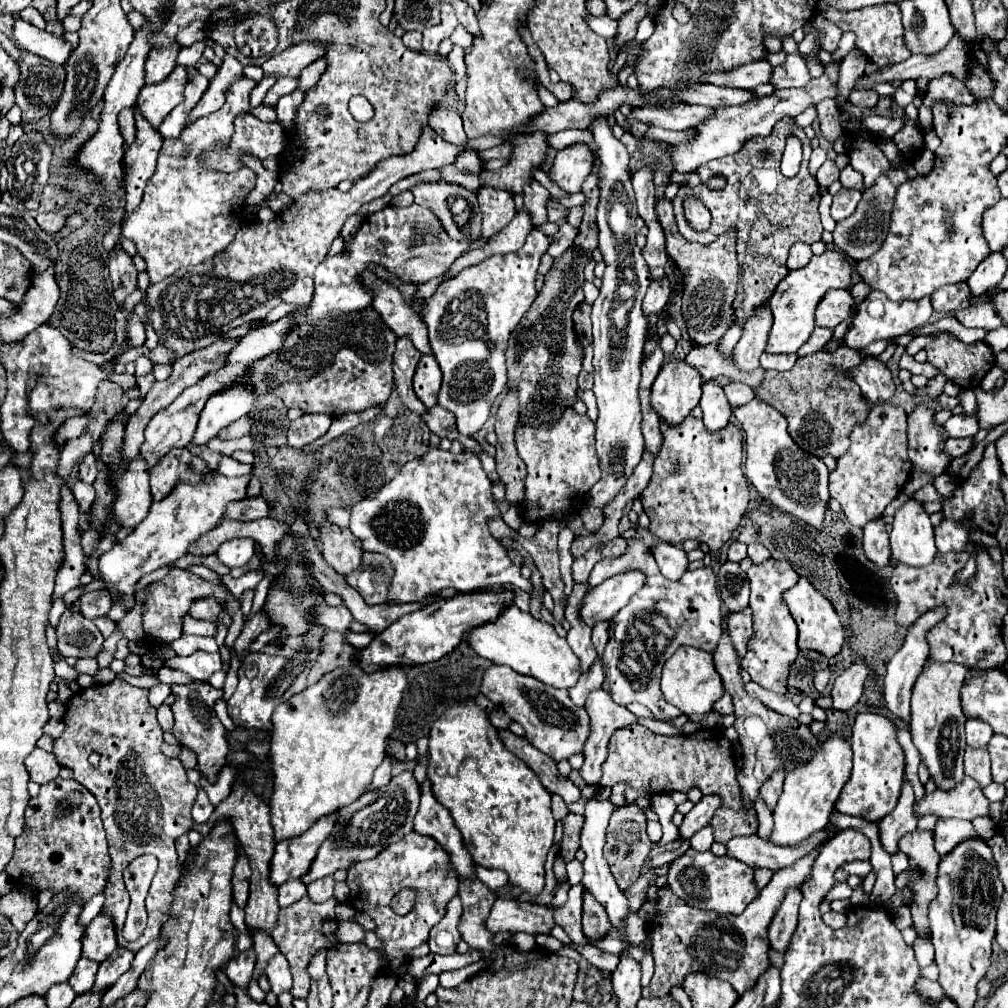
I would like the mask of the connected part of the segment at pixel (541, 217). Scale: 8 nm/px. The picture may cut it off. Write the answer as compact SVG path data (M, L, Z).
M530 182L524 188L524 210L530 212L534 226L542 226L548 222L548 212L546 212L548 200L550 200L548 190L542 188L538 182Z

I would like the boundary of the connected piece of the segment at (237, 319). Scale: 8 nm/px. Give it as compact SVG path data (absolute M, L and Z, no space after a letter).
M428 126L422 130L422 138L412 154L382 160L366 178L358 180L350 192L340 192L338 188L326 192L310 190L288 210L276 214L272 224L244 222L234 242L210 262L182 268L170 278L150 284L150 320L156 334L164 336L166 346L180 358L188 352L210 346L228 328L264 320L280 302L306 306L314 292L314 268L326 258L344 220L350 214L356 214L362 204L382 198L398 180L428 168L444 168L452 164L456 152L456 146L442 140L442 136Z

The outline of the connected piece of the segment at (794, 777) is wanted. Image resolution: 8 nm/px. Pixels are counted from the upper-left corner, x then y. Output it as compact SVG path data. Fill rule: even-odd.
M832 736L822 744L822 750L804 766L786 774L784 792L774 808L774 830L768 836L772 844L778 846L794 846L802 840L810 838L814 832L826 828L830 812L834 810L834 802L838 800L844 784L850 780L852 772L852 748L840 738Z

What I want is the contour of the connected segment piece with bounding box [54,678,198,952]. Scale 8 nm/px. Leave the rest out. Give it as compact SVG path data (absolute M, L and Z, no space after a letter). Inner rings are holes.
M120 678L108 684L94 684L90 688L78 690L70 698L62 720L66 730L54 740L54 756L60 766L74 772L76 782L96 796L108 834L112 874L104 890L106 902L102 906L102 914L112 916L118 946L138 952L142 946L158 938L162 922L166 920L166 912L172 902L170 892L180 874L174 840L194 826L190 810L196 802L198 788L188 780L178 758L168 758L162 754L160 746L164 742L164 730L156 720L156 708L148 702L148 690L134 688ZM92 752L102 754L98 768L92 768L88 762ZM142 854L154 854L160 864L146 896L148 926L136 942L126 942L122 938L122 926L130 906L130 896L126 894L122 872L134 858Z

